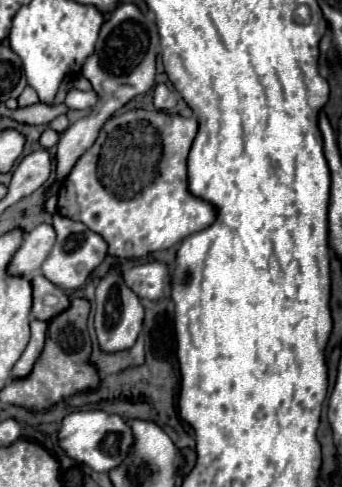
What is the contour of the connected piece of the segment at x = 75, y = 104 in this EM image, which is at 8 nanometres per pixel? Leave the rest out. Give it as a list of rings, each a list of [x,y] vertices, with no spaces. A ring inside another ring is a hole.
[[[72,89],[68,95],[66,95],[66,105],[70,107],[70,110],[90,109],[94,107],[98,101],[98,93],[94,91],[78,91],[78,89]]]

